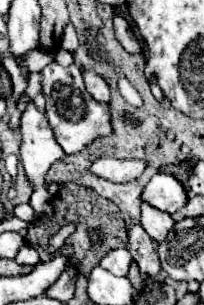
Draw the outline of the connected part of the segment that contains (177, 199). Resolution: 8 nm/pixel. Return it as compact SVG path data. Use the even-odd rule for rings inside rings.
M156 173L146 185L142 199L148 201L152 207L170 215L180 213L188 203L188 195L182 183L170 173Z

